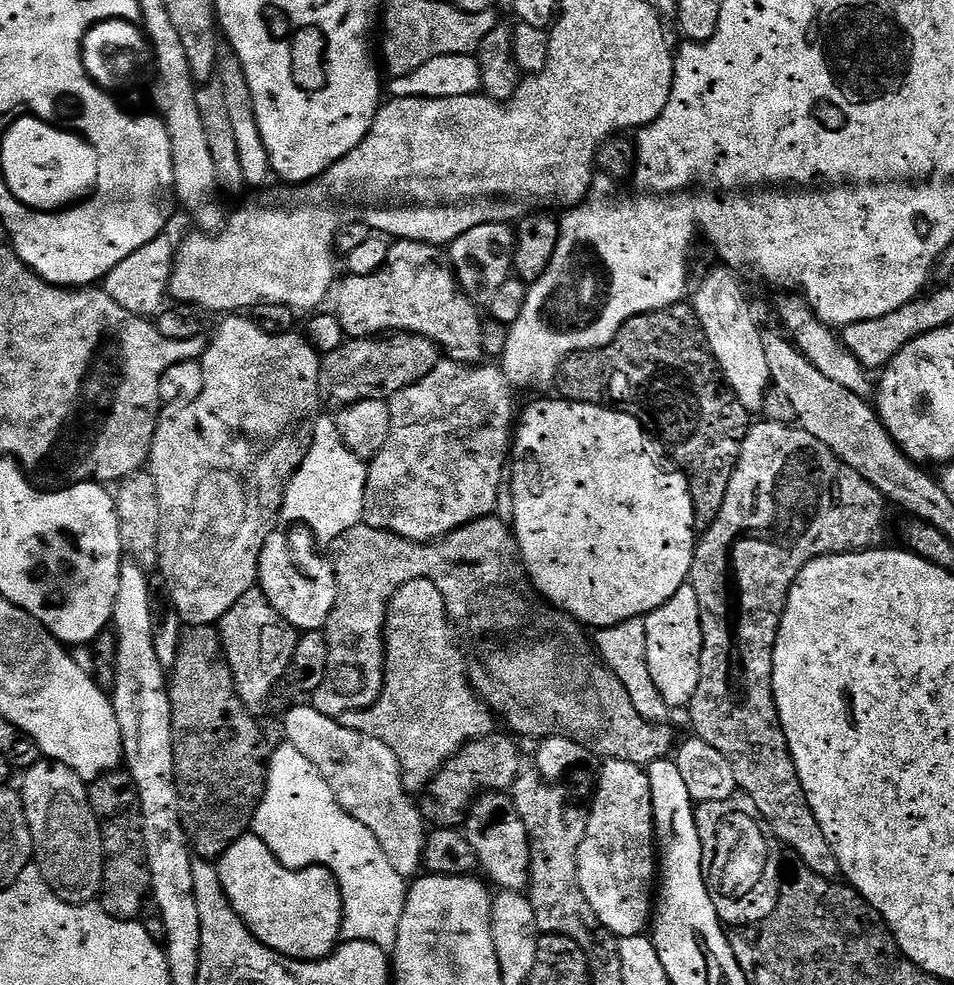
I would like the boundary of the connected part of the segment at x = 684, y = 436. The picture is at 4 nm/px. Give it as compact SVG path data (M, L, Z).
M681 302L657 312L647 312L630 318L604 348L591 352L574 352L567 356L560 365L559 388L559 395L565 400L617 408L619 412L625 412L639 420L645 429L653 433L656 431L661 442L668 447L668 452L676 463L673 465L688 480L697 525L707 526L718 518L722 502L726 502L730 478L744 450L750 413L724 380L720 364L708 349L708 339L702 330L702 322L698 322L698 314L692 309L691 303Z

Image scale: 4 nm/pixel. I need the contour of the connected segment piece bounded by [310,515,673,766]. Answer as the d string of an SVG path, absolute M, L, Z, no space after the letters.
M495 515L484 516L481 520L455 528L448 535L431 542L407 540L361 522L346 530L344 536L332 541L330 551L330 563L336 569L336 601L328 623L322 629L330 658L322 686L318 686L318 690L310 696L312 707L322 714L336 718L339 712L371 709L379 701L386 687L384 624L388 620L388 601L394 598L403 584L429 580L438 586L446 602L448 618L459 639L465 645L476 643L476 664L474 660L470 668L472 687L477 697L499 719L501 716L508 723L509 733L517 737L561 736L579 744L585 753L593 752L604 760L621 760L641 766L665 759L673 751L672 732L667 728L668 724L646 722L624 693L622 682L600 659L593 641L583 636L585 633L577 627L572 617L549 606L544 597L533 589L528 571L520 560L515 531Z

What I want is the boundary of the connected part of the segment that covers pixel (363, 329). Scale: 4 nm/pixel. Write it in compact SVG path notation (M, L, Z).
M396 240L388 249L388 262L383 268L379 268L374 274L369 276L349 276L343 277L344 281L339 281L338 287L335 289L334 296L337 296L336 307L334 313L340 320L342 330L345 337L348 338L380 338L385 334L411 334L414 336L424 336L427 340L433 340L441 353L449 360L456 360L459 364L476 366L485 359L482 346L482 336L485 321L480 320L481 309L474 301L466 295L460 288L460 283L456 281L456 273L452 271L452 262L449 253L443 247L434 244L423 244L422 242L414 242L413 240Z

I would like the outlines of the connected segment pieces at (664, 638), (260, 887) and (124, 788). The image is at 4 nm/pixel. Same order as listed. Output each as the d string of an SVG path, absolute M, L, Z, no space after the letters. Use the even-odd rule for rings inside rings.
M686 583L678 590L678 594L674 594L674 598L670 598L670 602L666 602L649 616L643 617L643 621L646 626L646 666L650 666L650 678L654 678L654 686L658 686L658 694L662 694L669 709L687 709L698 690L698 678L702 674L704 639L698 594L692 589L691 583Z
M246 834L231 844L218 861L218 871L232 909L238 913L241 922L252 931L253 936L273 952L287 956L290 960L315 962L336 951L342 936L340 927L344 921L344 907L340 887L335 880L325 878L321 884L316 880L307 880L304 877L307 875L278 862L270 846L266 846L266 842L262 842L262 838L255 834Z
M101 776L89 787L88 801L92 803L96 820L100 824L104 847L104 882L100 886L99 907L115 920L137 919L146 907L152 879L148 869L148 855L144 849L144 835L140 829L140 799L131 776Z

